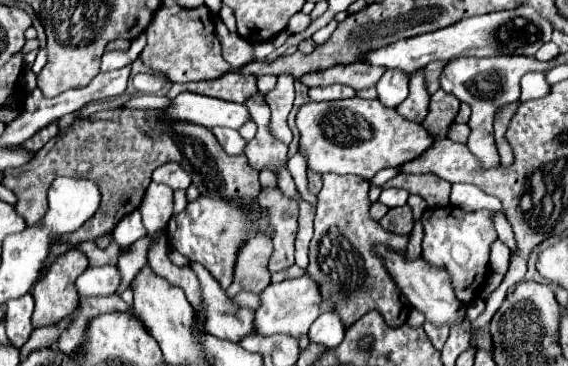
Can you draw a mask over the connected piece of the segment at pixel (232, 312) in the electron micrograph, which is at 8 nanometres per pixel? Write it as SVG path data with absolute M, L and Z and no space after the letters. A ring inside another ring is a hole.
M193 263L191 269L197 273L203 289L203 303L205 303L205 327L207 333L227 339L233 343L239 343L241 339L255 333L255 315L251 309L235 305L221 285L211 277L203 265Z

